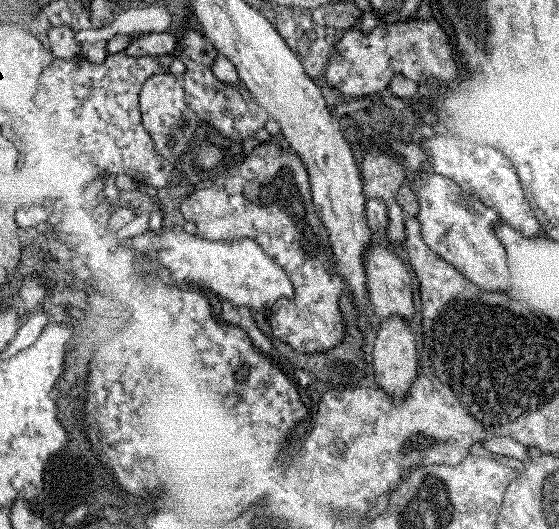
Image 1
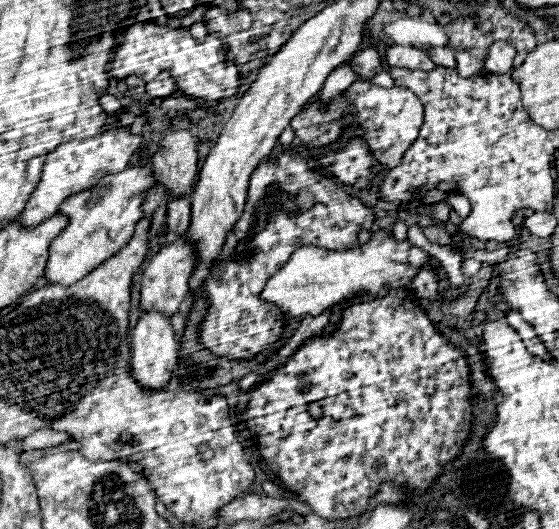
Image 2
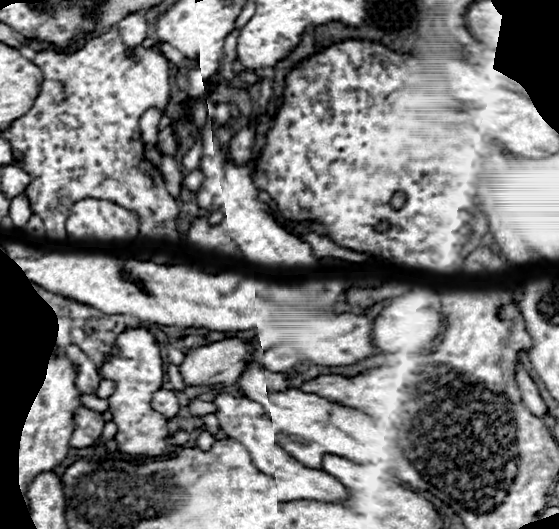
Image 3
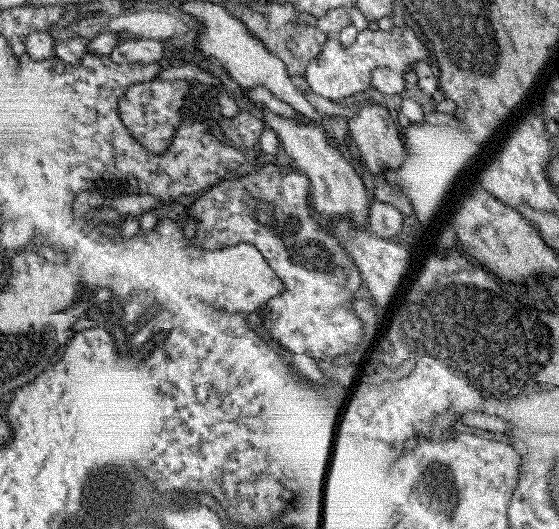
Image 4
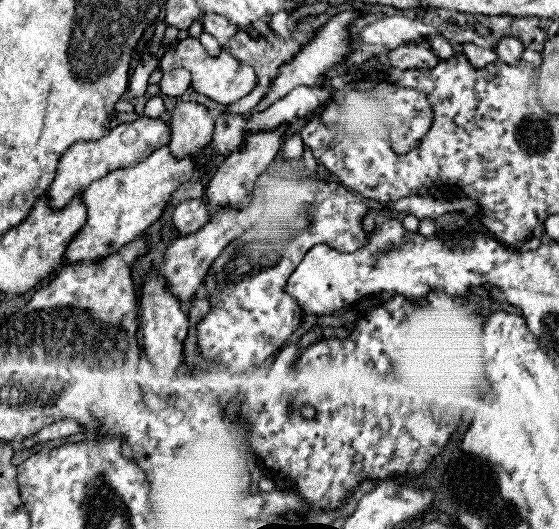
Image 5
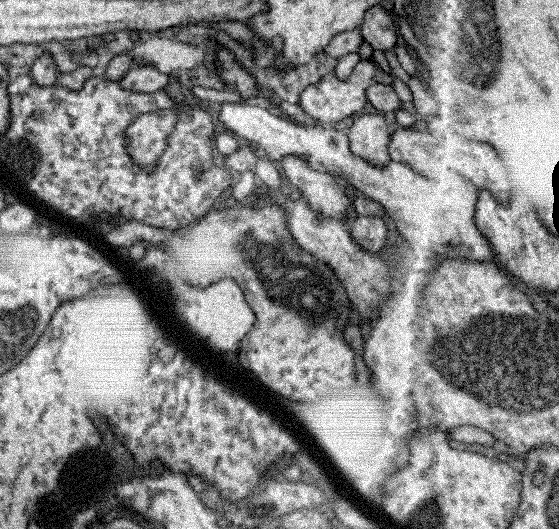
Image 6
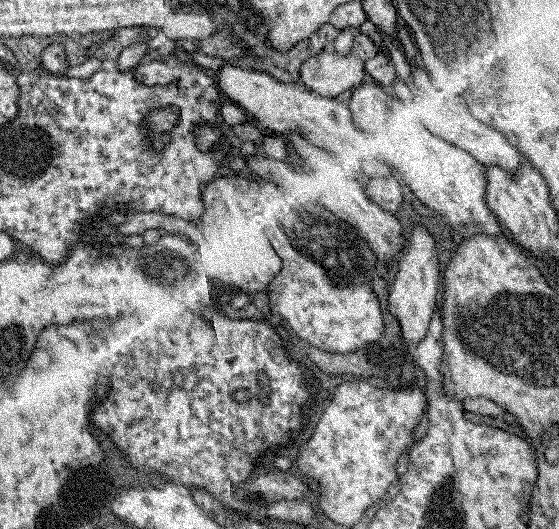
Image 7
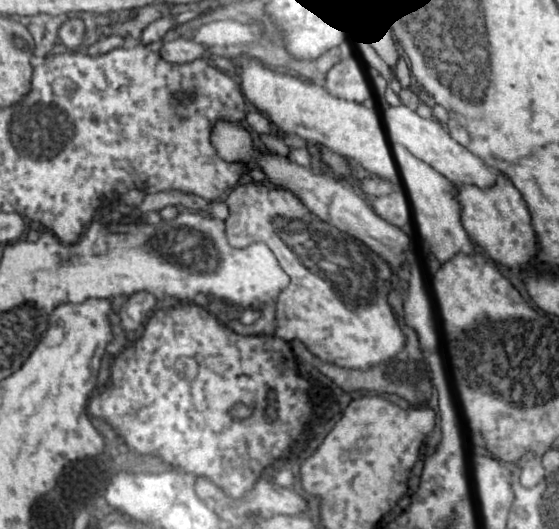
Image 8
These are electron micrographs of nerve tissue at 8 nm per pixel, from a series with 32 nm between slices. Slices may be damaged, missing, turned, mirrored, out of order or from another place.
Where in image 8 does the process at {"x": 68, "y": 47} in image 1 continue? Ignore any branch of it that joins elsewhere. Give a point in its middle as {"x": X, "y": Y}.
{"x": 71, "y": 34}

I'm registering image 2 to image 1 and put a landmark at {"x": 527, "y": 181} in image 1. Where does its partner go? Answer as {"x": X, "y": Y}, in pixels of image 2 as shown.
{"x": 30, "y": 175}

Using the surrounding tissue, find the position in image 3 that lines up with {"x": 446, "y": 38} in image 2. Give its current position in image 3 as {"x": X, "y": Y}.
{"x": 2, "y": 212}

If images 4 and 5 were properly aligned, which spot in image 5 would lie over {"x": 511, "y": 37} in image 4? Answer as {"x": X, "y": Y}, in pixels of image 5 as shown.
{"x": 56, "y": 36}

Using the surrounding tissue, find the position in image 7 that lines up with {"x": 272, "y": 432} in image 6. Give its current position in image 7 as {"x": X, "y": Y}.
{"x": 262, "y": 427}

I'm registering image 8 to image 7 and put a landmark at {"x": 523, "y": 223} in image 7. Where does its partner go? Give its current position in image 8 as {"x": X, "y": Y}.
{"x": 503, "y": 245}

